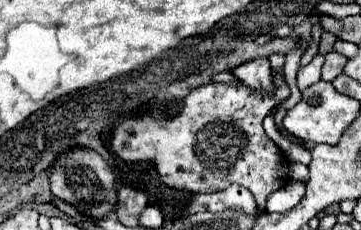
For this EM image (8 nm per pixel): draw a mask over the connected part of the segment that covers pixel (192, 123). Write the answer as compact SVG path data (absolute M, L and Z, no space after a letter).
M274 71L274 83L278 89L274 97L268 97L260 91L248 89L240 81L202 85L198 89L192 89L192 93L184 99L182 111L170 121L152 119L152 117L128 117L128 119L120 121L114 127L114 133L110 137L110 147L124 161L154 161L158 167L158 173L162 177L180 179L178 187L186 189L190 193L216 193L216 191L226 189L232 183L238 183L254 195L260 211L266 211L268 195L282 189L288 183L288 169L290 169L286 155L266 135L266 131L262 127L266 113L270 113L272 107L282 103L286 97L290 97L290 89L278 71Z

